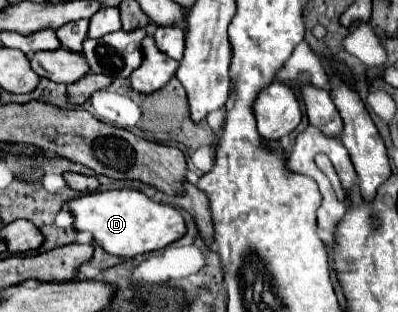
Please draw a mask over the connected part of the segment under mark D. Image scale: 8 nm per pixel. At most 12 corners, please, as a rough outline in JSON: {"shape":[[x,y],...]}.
{"shape":[[139,190],[83,194],[75,230],[133,258],[185,234],[177,208]]}

